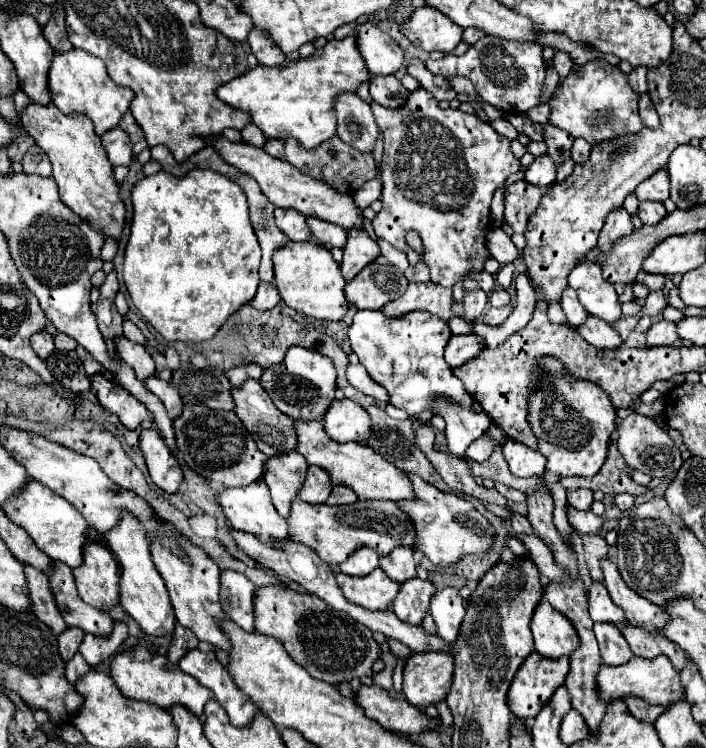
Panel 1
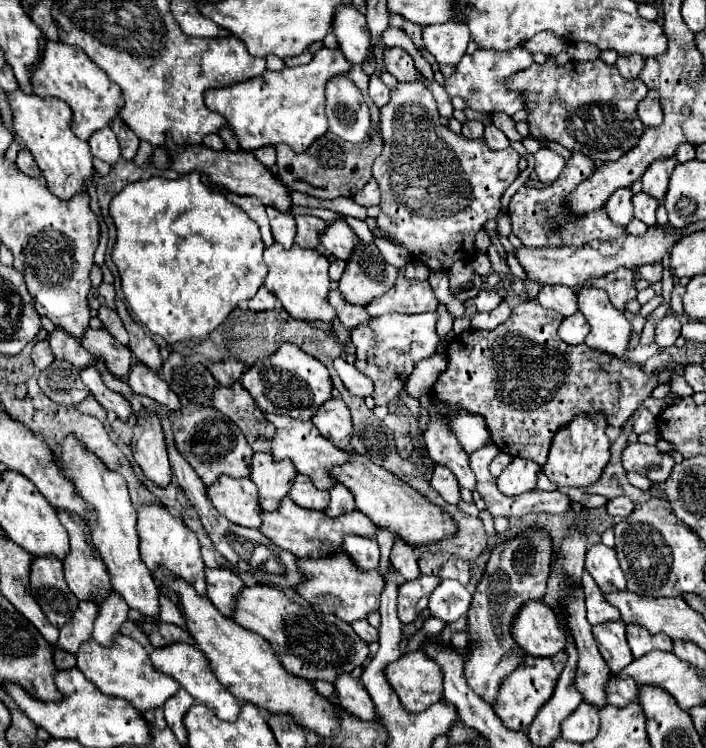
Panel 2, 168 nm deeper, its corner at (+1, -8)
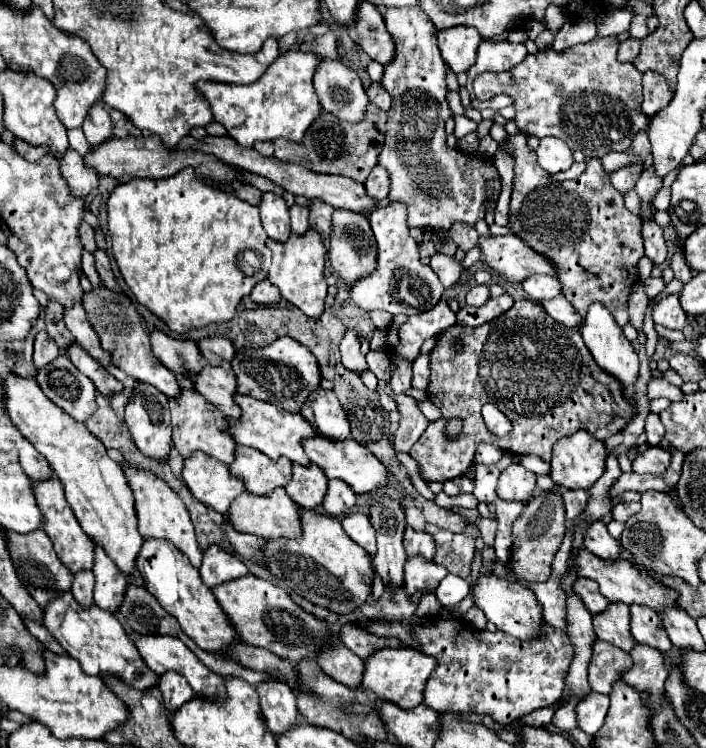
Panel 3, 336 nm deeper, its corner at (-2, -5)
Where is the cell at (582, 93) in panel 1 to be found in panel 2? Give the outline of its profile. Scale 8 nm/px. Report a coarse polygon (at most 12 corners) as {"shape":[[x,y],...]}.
{"shape":[[553,58],[507,82],[529,130],[593,160],[645,132],[641,80]]}

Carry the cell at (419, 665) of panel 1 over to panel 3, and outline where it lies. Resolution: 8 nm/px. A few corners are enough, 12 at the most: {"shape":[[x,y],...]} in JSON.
{"shape":[[410,647],[366,659],[362,687],[400,709],[424,701],[436,659]]}

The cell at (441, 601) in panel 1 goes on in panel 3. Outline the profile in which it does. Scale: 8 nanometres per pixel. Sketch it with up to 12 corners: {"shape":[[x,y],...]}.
{"shape":[[446,575],[436,595],[446,609],[456,607],[468,593],[468,581]]}

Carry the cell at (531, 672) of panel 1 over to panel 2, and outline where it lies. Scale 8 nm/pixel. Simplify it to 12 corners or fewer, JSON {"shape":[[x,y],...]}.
{"shape":[[567,652],[527,656],[493,710],[525,730],[553,696]]}

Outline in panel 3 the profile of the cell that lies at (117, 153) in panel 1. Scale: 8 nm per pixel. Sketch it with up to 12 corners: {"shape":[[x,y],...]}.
{"shape":[[104,103],[92,105],[82,123],[90,145],[112,137]]}

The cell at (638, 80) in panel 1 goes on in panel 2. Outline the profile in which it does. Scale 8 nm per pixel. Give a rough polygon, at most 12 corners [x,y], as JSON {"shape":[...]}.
{"shape":[[637,56],[619,58],[619,74],[629,80],[639,76],[643,58]]}

